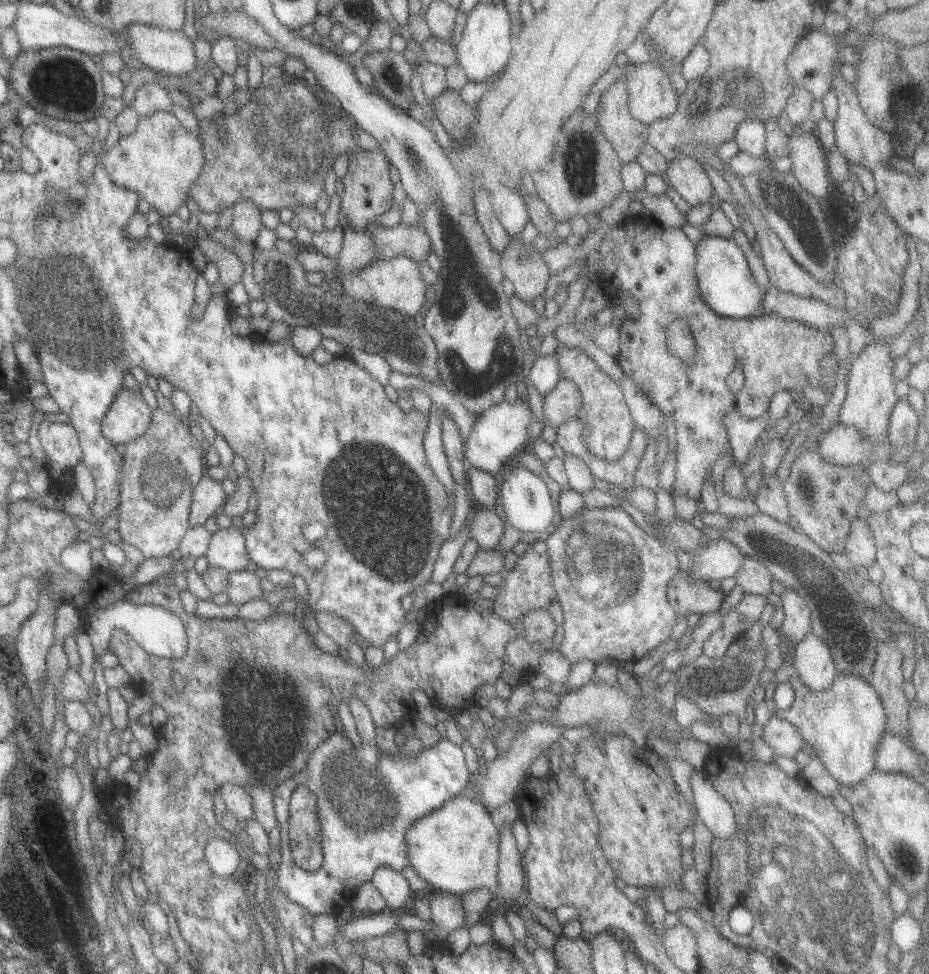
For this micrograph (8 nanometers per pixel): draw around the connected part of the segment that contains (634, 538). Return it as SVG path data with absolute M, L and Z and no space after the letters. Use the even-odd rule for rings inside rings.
M615 506L600 509L583 507L571 518L556 521L556 525L554 532L544 542L554 593L564 620L561 622L558 653L570 663L598 663L603 659L635 663L649 650L667 640L677 618L666 597L668 582L679 571L675 554L648 536L623 509Z

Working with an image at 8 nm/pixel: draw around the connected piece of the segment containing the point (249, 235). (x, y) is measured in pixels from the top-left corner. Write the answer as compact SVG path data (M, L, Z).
M246 199L235 202L231 209L228 229L241 243L254 242L257 232L262 227L259 221L260 210Z

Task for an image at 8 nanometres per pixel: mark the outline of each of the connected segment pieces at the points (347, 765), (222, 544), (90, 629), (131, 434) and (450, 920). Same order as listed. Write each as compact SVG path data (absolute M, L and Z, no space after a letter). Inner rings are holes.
M334 732L316 746L308 756L304 769L291 776L298 786L303 785L315 795L323 861L319 869L307 872L294 866L289 852L281 854L275 872L275 889L292 904L301 906L309 915L337 915L351 901L355 886L368 882L377 867L389 867L400 872L408 866L404 841L407 827L418 818L438 809L451 797L464 793L471 775L465 767L459 746L442 737L433 747L423 749L414 757L402 759L399 757L399 748L394 756L383 756L373 742L361 742L359 747L353 747L345 735Z
M230 527L213 532L204 556L208 567L228 573L243 570L250 560L244 549L242 529Z
M126 598L105 608L97 609L87 622L87 635L93 650L93 657L99 658L107 652L108 640L113 630L126 626L132 639L147 653L157 658L181 658L187 648L186 632L183 623L159 603L149 605L131 604Z
M123 388L107 407L100 427L106 440L119 447L143 435L149 422L150 410L141 394Z
M433 891L423 899L427 901L430 921L439 931L443 931L445 936L465 925L457 896Z

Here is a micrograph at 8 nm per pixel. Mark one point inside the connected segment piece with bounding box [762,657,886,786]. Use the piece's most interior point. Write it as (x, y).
(841, 725)

